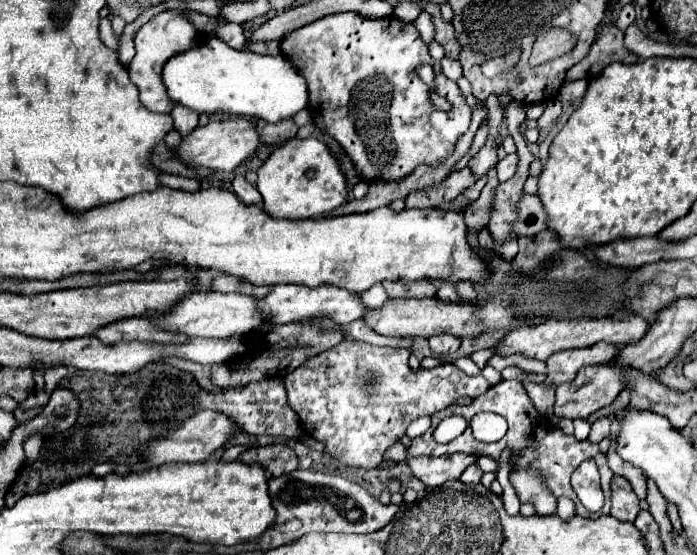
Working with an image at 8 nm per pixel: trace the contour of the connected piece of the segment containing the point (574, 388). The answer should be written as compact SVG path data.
M588 366L582 368L572 382L556 388L554 414L570 420L588 418L604 404L610 406L618 392L624 388L620 382L622 370L612 366Z

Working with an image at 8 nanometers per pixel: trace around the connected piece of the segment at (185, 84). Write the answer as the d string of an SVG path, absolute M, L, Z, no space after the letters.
M208 38L198 48L174 56L164 66L168 96L186 108L204 114L232 114L280 122L308 106L304 76L284 56L262 56L250 50L234 50L220 38Z

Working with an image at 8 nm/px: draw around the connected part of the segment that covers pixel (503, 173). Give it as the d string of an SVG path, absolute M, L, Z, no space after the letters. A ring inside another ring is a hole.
M510 154L504 160L500 160L498 162L498 180L506 182L508 178L512 178L516 172L516 164L518 164L518 154Z

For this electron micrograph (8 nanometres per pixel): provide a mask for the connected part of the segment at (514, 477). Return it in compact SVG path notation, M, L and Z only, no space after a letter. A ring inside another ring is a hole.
M520 468L510 472L510 484L514 486L520 502L532 502L536 514L550 516L556 512L556 498L552 496L546 480L532 468Z

